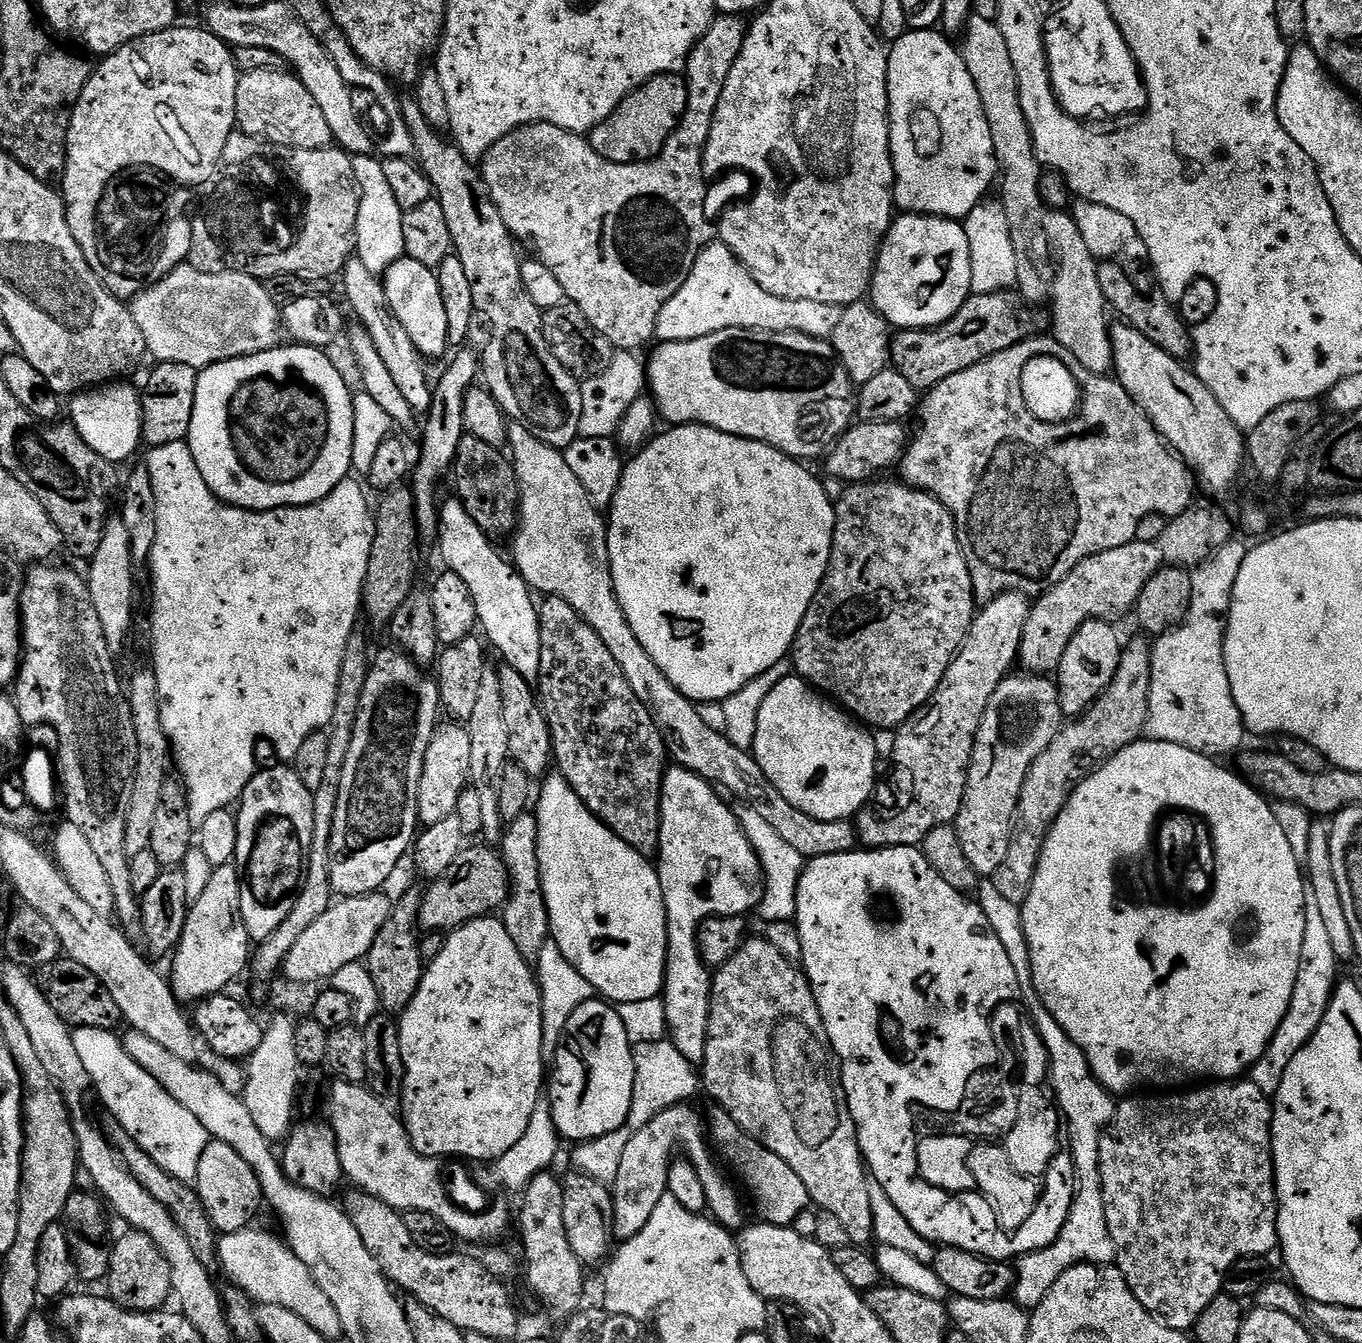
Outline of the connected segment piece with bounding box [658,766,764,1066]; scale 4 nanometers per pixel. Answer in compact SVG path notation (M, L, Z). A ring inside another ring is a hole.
M672 766L664 774L660 791L658 871L666 906L668 957L662 999L666 1006L666 1022L672 1044L678 1046L678 1050L682 1050L682 1054L686 1054L686 1058L697 1066L704 1062L713 977L713 973L704 965L704 959L700 957L700 947L696 941L700 923L711 916L744 916L751 908L752 911L759 909L764 893L762 866L746 834L742 834L742 826L736 821L735 811L730 804L728 808L727 802L713 785L690 770Z

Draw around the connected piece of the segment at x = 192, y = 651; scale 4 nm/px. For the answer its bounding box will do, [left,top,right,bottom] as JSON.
[146,440,376,830]

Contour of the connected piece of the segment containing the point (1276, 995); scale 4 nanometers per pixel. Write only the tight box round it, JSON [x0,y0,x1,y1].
[1020,738,1306,1094]

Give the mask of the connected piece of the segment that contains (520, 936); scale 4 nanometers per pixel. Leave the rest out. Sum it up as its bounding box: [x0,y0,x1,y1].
[502,811,550,962]

